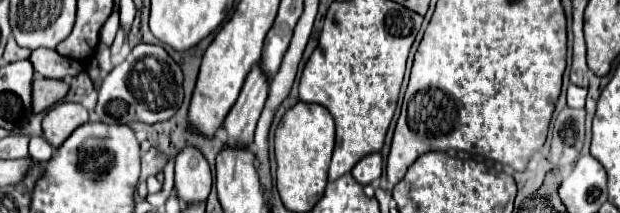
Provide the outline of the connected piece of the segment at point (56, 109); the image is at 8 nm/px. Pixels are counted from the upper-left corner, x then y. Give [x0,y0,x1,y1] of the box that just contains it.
[42,102,90,148]

